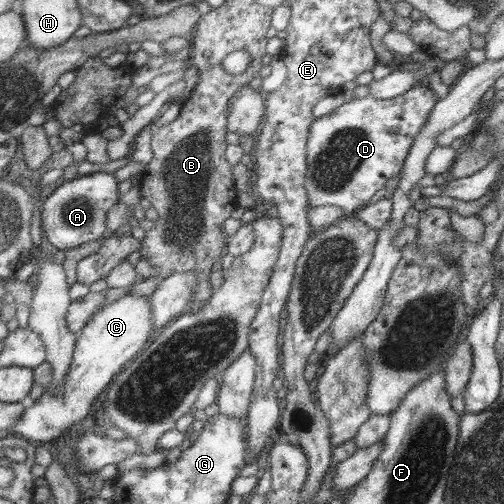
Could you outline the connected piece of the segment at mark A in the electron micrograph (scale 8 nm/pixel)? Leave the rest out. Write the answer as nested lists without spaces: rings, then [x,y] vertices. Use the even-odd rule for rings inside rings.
[[[93,172],[73,180],[63,181],[47,198],[43,199],[41,226],[47,242],[59,251],[81,246],[84,242],[102,239],[106,213],[118,202],[118,183],[112,174]]]

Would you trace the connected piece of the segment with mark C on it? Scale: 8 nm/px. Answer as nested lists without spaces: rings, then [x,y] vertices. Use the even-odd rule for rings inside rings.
[[[125,295],[93,313],[77,332],[69,371],[61,379],[61,386],[57,385],[51,391],[44,391],[34,401],[27,401],[19,420],[5,434],[31,441],[36,445],[54,442],[59,436],[67,434],[76,422],[81,422],[87,416],[95,398],[107,389],[114,376],[121,371],[121,366],[131,360],[139,348],[143,348],[143,344],[153,333],[151,327],[153,318],[148,306],[148,297],[145,296],[134,298]]]

